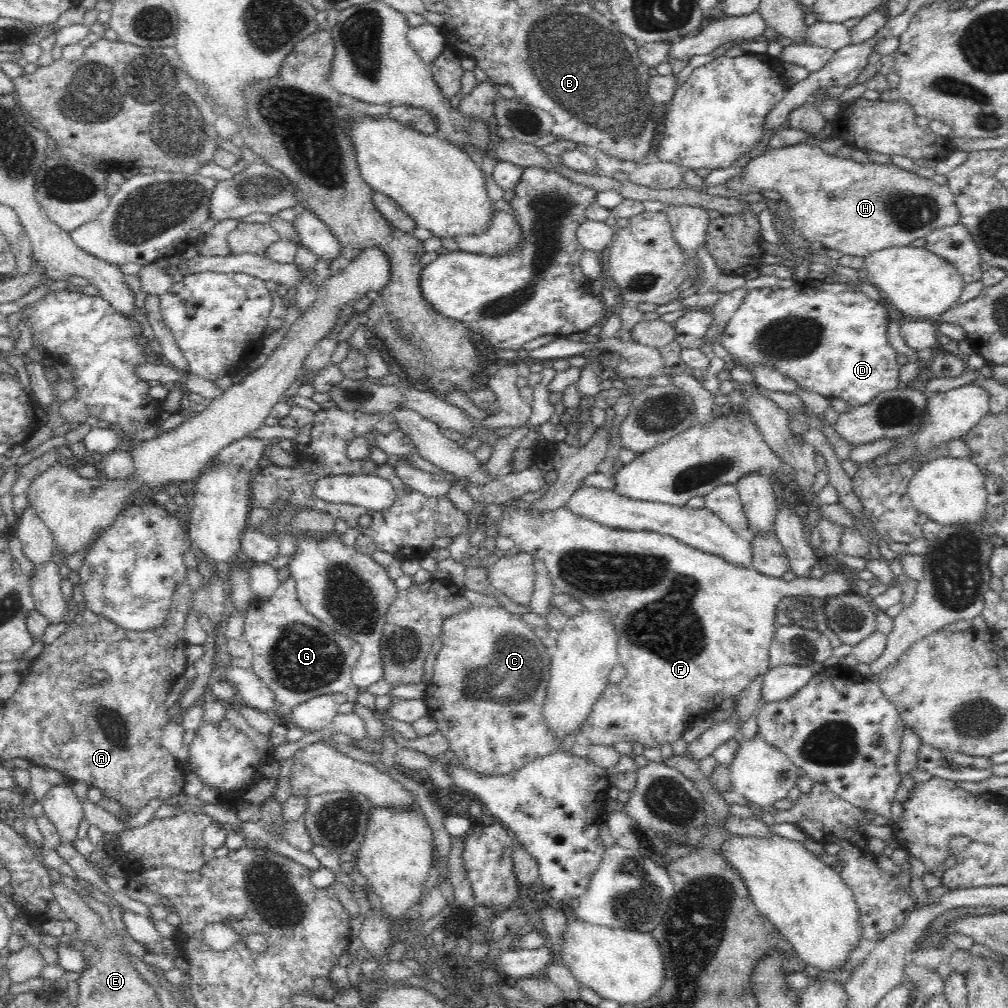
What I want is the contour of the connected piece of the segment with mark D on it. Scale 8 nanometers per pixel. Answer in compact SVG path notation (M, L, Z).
M805 279L804 281L795 283L790 288L747 289L740 305L734 312L732 318L724 326L718 340L728 351L728 354L732 356L734 366L736 367L741 367L750 372L754 367L770 367L778 371L778 373L792 379L796 384L799 384L803 390L816 392L830 400L840 398L840 400L844 400L844 402L848 402L850 406L860 408L860 406L872 404L878 395L884 394L885 392L895 391L899 388L901 366L898 364L898 361L896 361L896 357L899 354L889 343L887 330L888 314L882 305L882 301L870 299L861 290L857 290L856 288L847 285L847 283L828 283L828 281Z

